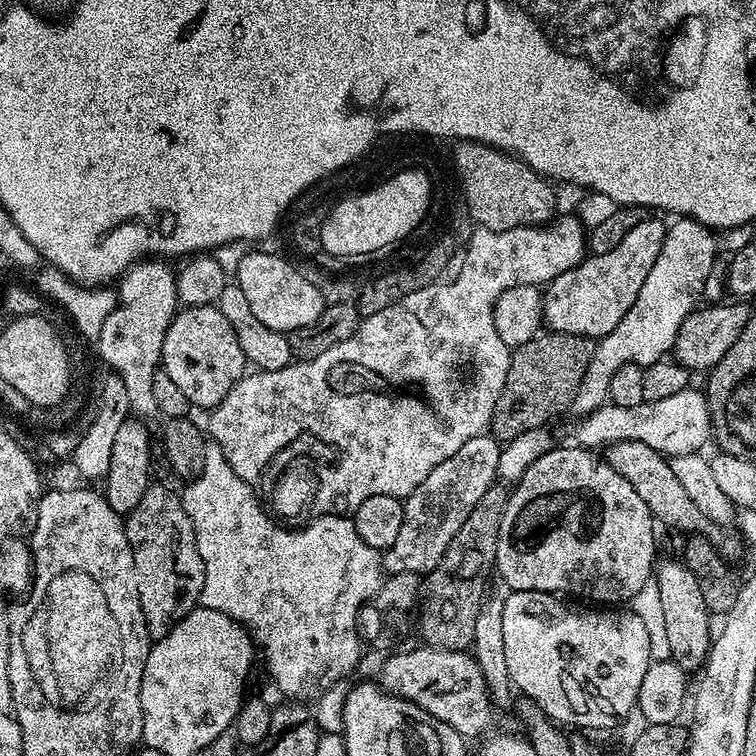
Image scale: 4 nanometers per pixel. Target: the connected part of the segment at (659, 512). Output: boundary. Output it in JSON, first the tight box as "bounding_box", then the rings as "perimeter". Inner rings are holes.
{"bounding_box":[602,442,710,534],"perimeter":[[[614,442],[603,449],[602,459],[608,463],[630,486],[634,486],[634,491],[642,497],[642,502],[651,510],[653,517],[661,525],[669,524],[672,528],[677,528],[683,534],[704,534],[710,528],[710,522],[694,501],[686,494],[685,487],[678,480],[677,475],[671,470],[669,457],[663,456],[658,450],[646,446],[646,442]]]}

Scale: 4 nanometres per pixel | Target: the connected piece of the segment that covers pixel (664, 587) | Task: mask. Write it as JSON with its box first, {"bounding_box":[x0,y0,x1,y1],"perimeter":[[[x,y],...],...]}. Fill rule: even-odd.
{"bounding_box":[654,558,714,673],"perimeter":[[[680,558],[657,563],[654,568],[654,581],[660,599],[659,609],[665,618],[670,658],[678,667],[683,668],[685,673],[695,673],[703,669],[714,639],[713,617],[702,598],[702,586],[698,586],[698,578]]]}

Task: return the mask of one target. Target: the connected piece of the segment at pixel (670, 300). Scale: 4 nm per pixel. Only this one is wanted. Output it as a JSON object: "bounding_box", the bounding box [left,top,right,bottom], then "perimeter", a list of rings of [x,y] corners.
{"bounding_box":[570,218,754,414],"perimeter":[[[687,218],[673,220],[676,221],[673,224],[669,223],[665,227],[662,250],[658,250],[658,258],[654,261],[654,266],[650,266],[650,274],[646,274],[646,282],[642,282],[642,290],[638,290],[638,298],[634,298],[634,306],[630,306],[630,310],[626,310],[622,322],[618,322],[618,326],[614,326],[614,330],[610,330],[610,334],[601,336],[595,341],[590,366],[586,366],[586,374],[582,374],[582,382],[578,386],[576,396],[570,405],[571,411],[576,411],[576,414],[587,414],[598,410],[603,404],[609,403],[608,387],[610,386],[610,378],[614,378],[618,366],[638,364],[645,369],[654,362],[665,359],[672,352],[682,322],[686,322],[689,314],[695,312],[701,303],[706,278],[709,277],[711,268],[718,262],[719,256],[716,255],[720,252],[720,244],[725,248],[726,253],[733,254],[740,248],[751,245],[754,240],[751,232],[753,229],[748,226],[727,229],[721,235],[724,237],[719,240],[716,237],[719,235],[713,229],[708,228],[705,224],[698,223],[696,220]]]}

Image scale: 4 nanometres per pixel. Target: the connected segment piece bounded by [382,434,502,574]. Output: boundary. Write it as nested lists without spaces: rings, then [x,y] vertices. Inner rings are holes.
[[[491,434],[470,438],[470,442],[465,442],[458,451],[450,454],[446,462],[438,462],[438,466],[426,474],[425,480],[411,494],[403,497],[402,527],[398,529],[398,538],[394,538],[394,546],[387,548],[382,556],[382,563],[389,573],[427,574],[436,569],[438,562],[442,562],[442,554],[446,554],[446,546],[450,546],[454,534],[458,534],[462,522],[466,522],[466,517],[470,515],[470,510],[478,506],[478,498],[482,498],[482,494],[486,494],[486,490],[497,483],[496,470],[501,447],[501,441]]]

